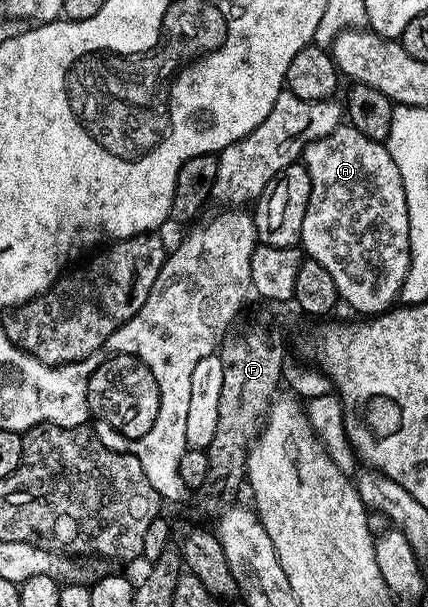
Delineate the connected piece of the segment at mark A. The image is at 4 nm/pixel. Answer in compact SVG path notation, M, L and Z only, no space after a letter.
M341 124L336 130L329 132L329 136L309 143L303 149L301 164L309 172L309 180L311 181L311 195L309 196L309 204L305 212L303 233L301 235L302 249L304 251L307 249L311 253L308 254L310 261L319 262L330 272L331 279L335 285L336 295L342 301L344 298L353 309L360 310L363 316L374 316L386 311L394 303L391 301L394 298L398 299L400 297L403 281L407 279L407 270L411 266L411 237L409 236L411 221L409 220L409 212L407 211L407 201L405 200L405 188L401 180L401 172L397 168L397 164L393 164L393 156L387 150L384 143L369 140L369 136L361 136L361 132L357 132L357 128L353 128L350 124Z

